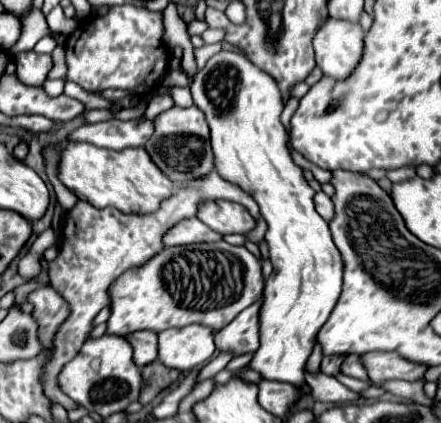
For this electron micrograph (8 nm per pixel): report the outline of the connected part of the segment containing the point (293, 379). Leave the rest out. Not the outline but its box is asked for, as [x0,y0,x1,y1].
[190,50,342,392]

